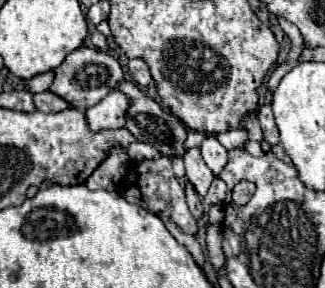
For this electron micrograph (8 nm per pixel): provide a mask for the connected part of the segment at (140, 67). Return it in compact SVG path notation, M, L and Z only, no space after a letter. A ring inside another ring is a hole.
M131 59L129 61L129 75L139 87L147 87L149 81L151 81L149 67L147 67L147 63L143 59Z

